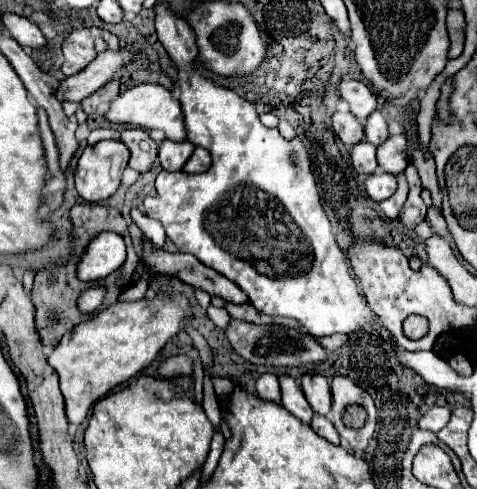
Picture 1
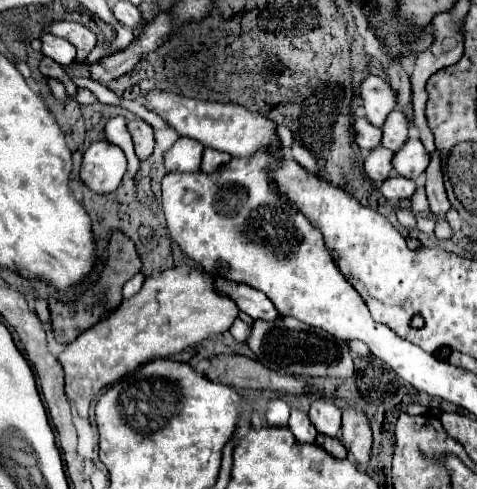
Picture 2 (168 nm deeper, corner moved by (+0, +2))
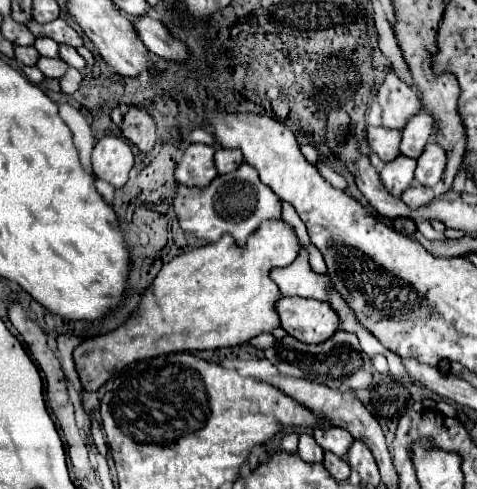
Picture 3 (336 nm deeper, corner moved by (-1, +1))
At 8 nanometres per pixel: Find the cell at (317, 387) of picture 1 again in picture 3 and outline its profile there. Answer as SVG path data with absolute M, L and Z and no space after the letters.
M333 425L331 427L315 427L313 437L323 449L333 451L339 457L345 457L347 447L353 443L353 437L347 431L339 429L339 427L333 427Z

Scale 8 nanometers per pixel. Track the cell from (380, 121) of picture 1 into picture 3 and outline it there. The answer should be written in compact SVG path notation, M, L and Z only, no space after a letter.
M417 113L409 117L401 131L401 145L399 145L401 155L417 159L419 151L423 151L423 147L429 143L433 131L435 131L435 121L429 113Z

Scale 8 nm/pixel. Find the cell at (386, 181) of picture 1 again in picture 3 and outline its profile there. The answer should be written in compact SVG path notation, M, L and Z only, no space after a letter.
M413 183L413 187L409 187L407 191L403 191L401 199L409 205L409 207L419 207L419 205L427 205L427 201L431 201L435 197L433 189L423 187L419 183Z

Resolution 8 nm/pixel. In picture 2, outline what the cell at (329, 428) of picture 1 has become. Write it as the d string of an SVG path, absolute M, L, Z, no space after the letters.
M318 434L316 442L318 442L318 446L320 446L320 448L324 448L324 450L326 450L328 454L332 454L334 458L346 458L346 456L348 456L346 448L344 448L344 446L342 446L342 442L340 442L340 440L336 440L336 438L326 438L326 436Z

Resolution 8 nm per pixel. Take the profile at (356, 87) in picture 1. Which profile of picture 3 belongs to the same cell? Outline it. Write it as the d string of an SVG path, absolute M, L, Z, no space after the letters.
M395 73L385 75L375 99L383 111L383 127L387 129L403 129L405 119L421 111L421 101L417 93Z

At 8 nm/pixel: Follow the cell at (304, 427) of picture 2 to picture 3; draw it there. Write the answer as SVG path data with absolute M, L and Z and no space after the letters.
M307 433L299 435L299 455L303 457L303 461L323 461L323 449L315 443L315 439Z

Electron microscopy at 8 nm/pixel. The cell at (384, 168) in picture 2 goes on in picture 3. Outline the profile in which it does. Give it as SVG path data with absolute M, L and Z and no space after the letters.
M399 155L393 161L385 163L385 167L381 169L381 181L393 195L401 195L411 185L413 171L415 171L415 159Z

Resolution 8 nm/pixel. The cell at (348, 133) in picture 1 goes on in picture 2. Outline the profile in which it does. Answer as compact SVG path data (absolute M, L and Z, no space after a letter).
M356 118L354 120L354 130L356 130L356 142L362 152L370 152L382 142L382 130L372 126L366 118Z

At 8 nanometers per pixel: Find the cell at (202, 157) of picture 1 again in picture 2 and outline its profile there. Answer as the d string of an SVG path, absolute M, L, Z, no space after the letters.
M206 148L204 150L204 158L202 158L202 172L214 172L218 170L220 166L224 166L226 162L230 162L230 154L226 152L218 152L218 150L212 150L212 148Z

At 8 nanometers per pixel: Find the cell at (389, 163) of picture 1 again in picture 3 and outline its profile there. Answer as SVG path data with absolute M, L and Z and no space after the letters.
M429 143L429 145L425 145L423 153L417 157L415 181L419 181L421 185L427 185L427 187L433 187L435 183L441 181L443 167L445 167L445 151L439 145Z

